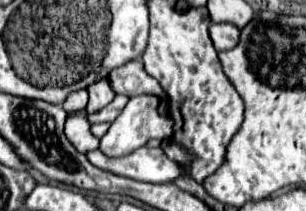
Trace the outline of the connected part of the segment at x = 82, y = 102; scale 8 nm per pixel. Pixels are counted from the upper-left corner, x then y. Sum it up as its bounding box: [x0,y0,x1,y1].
[64,90,88,112]

